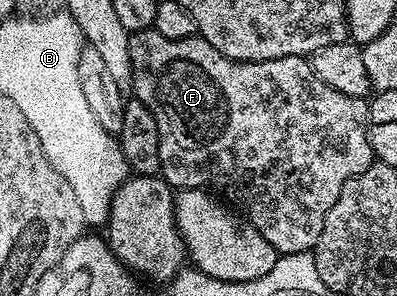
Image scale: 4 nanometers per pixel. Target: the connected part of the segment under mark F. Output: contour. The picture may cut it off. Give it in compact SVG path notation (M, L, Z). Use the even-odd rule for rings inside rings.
M151 29L131 34L130 56L132 57L132 81L134 82L133 98L148 105L148 113L156 117L156 129L160 129L161 178L165 179L171 188L205 189L211 193L220 193L221 198L229 201L235 208L243 207L243 209L238 209L244 212L245 218L258 230L260 237L264 237L264 241L268 241L268 245L272 245L272 249L276 249L279 255L313 251L315 245L320 241L320 229L324 229L324 217L328 217L328 209L336 205L336 197L340 197L340 189L344 189L346 182L364 173L364 169L368 169L370 164L375 162L376 156L370 144L369 102L365 98L357 99L324 85L324 81L320 81L320 77L316 77L311 71L309 58L300 55L289 55L283 59L260 61L259 63L235 63L234 60L224 57L224 53L217 51L204 38L169 39L160 37L158 31Z

